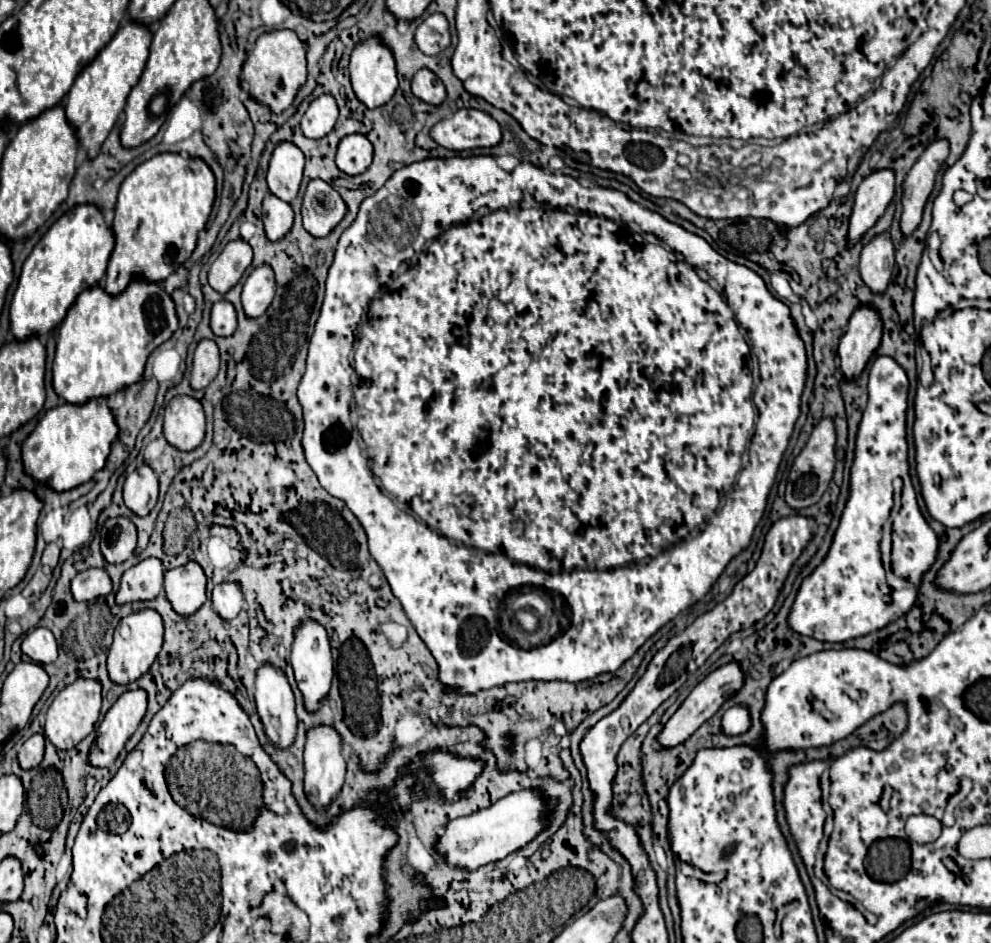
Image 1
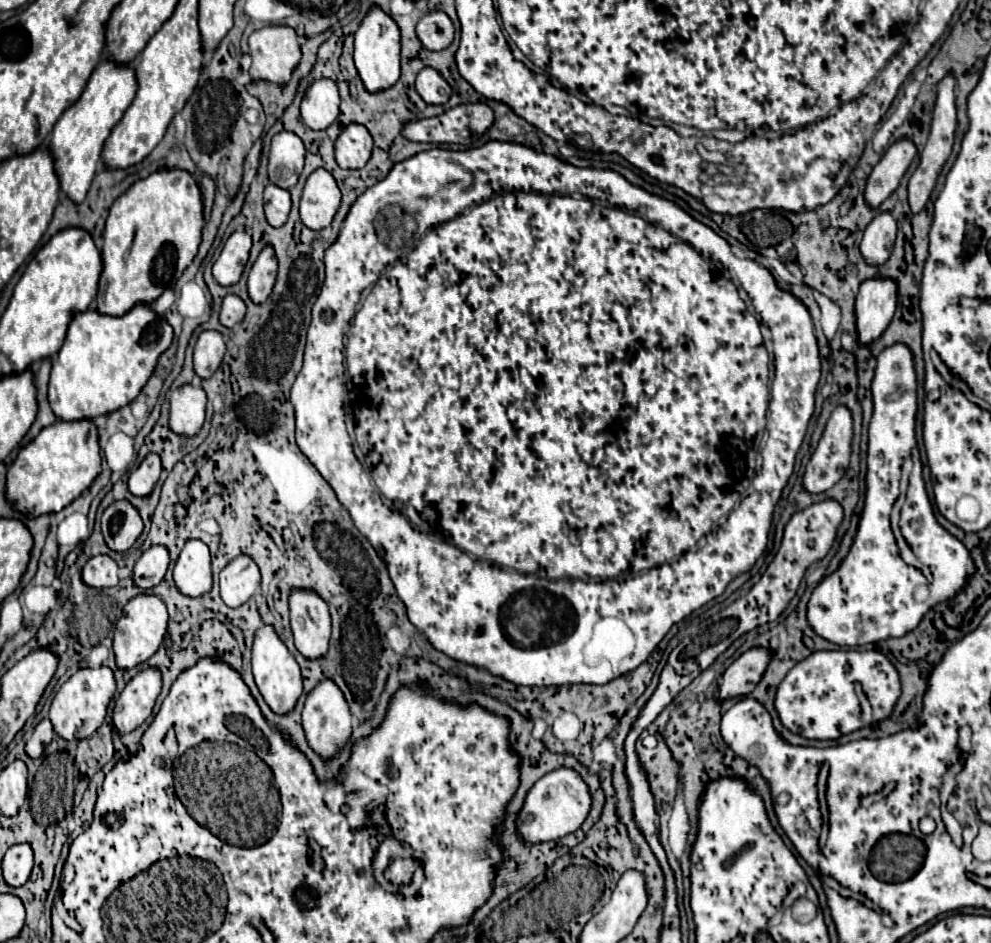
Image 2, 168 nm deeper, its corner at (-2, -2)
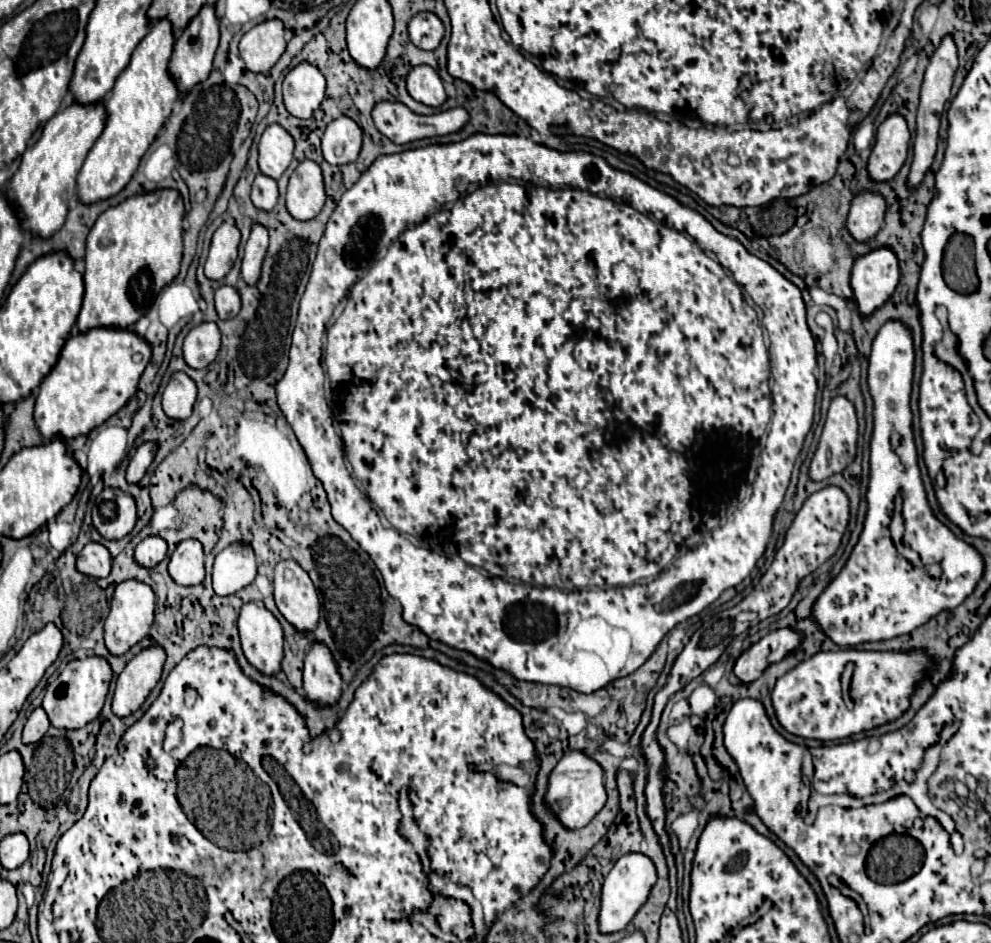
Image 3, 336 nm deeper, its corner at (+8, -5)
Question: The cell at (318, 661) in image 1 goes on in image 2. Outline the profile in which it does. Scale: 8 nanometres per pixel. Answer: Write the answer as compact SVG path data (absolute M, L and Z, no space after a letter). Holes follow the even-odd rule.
M293 589L289 593L289 615L295 647L307 659L323 657L331 637L331 615L321 595L313 589Z

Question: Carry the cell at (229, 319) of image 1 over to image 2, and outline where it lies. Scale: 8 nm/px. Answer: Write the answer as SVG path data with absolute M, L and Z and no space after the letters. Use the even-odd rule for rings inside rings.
M225 295L223 307L221 307L221 323L225 327L233 327L241 323L245 317L245 303L237 295Z

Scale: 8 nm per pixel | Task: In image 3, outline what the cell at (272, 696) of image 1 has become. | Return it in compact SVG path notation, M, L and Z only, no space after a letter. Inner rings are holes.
M245 604L239 614L239 638L245 658L253 668L257 668L265 676L277 676L281 672L283 662L283 628L277 618L257 604Z

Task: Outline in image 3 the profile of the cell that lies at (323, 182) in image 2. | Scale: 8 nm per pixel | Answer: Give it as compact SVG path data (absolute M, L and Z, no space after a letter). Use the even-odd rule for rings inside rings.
M303 160L289 178L287 210L299 222L313 220L325 204L325 188L321 168L313 160Z

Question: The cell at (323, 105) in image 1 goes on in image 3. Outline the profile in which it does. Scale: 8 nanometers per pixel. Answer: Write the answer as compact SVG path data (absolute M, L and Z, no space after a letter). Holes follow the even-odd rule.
M299 64L283 82L283 102L295 118L311 118L325 98L325 78L311 64Z

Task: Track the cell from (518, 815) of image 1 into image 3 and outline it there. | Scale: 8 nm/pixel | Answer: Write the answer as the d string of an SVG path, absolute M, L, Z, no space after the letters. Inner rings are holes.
M569 752L565 754L555 770L549 774L547 792L545 792L545 806L549 812L557 816L557 820L567 830L579 830L591 822L591 818L603 808L607 800L603 788L603 770L597 762L589 760L583 752Z

